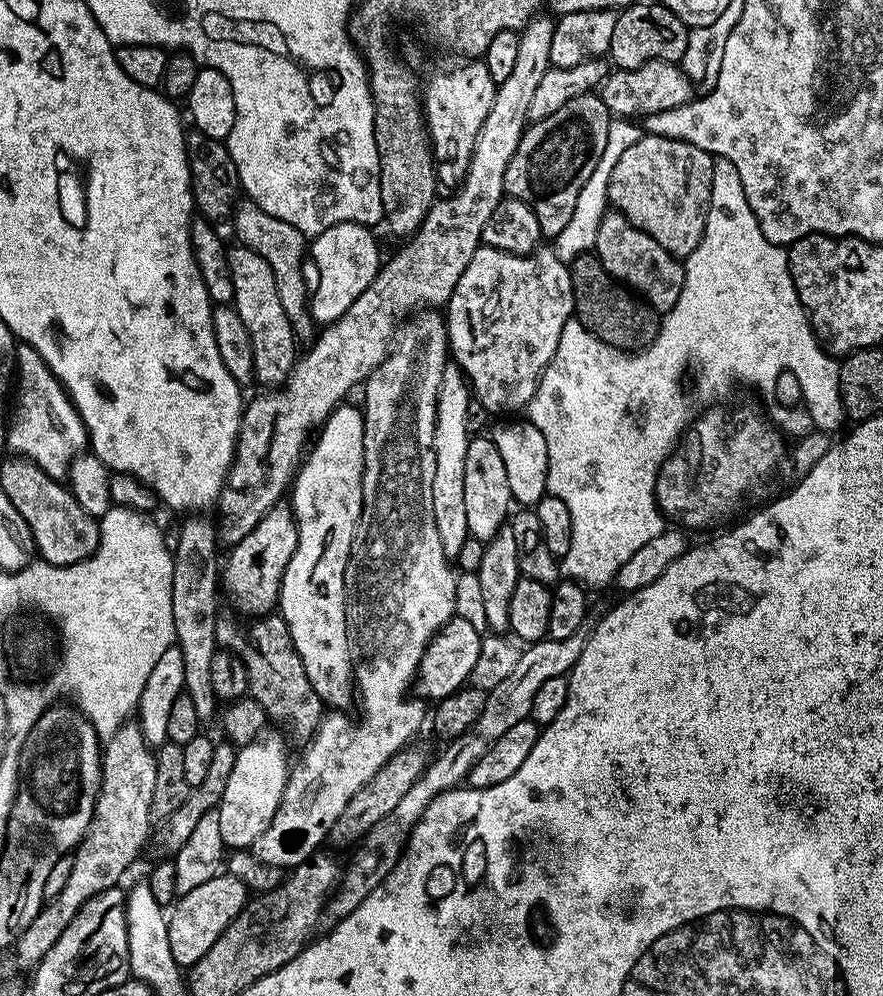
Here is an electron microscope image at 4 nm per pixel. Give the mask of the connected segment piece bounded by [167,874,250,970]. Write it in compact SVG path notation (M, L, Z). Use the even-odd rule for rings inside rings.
M227 874L210 878L210 882L202 882L202 886L183 893L175 901L171 909L172 914L170 912L167 917L170 949L174 962L184 970L191 969L193 964L197 964L202 954L206 954L206 950L210 950L210 946L218 942L222 930L226 930L226 926L234 922L234 918L242 911L249 899L248 887L238 882L238 878Z

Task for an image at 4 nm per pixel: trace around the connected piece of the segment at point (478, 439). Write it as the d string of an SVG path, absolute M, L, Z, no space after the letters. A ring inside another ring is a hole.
M476 434L466 446L466 471L464 472L464 505L469 536L487 542L498 530L509 523L514 501L510 494L510 481L506 478L506 466L498 455L491 435Z

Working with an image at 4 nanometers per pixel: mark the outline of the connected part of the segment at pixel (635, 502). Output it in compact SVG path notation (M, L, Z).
M717 159L714 163L714 178L710 186L710 210L706 218L706 230L702 234L702 242L683 261L684 285L682 294L678 294L678 302L670 311L663 313L660 321L660 333L654 338L654 342L647 348L641 348L639 352L623 352L621 348L610 346L602 342L593 332L587 332L578 319L566 322L562 330L562 338L558 338L558 350L554 350L554 358L546 366L546 370L540 379L540 385L536 388L534 398L528 403L526 409L527 419L532 421L538 430L542 430L542 438L546 438L546 454L548 455L548 491L547 495L554 498L562 498L562 503L570 510L570 522L574 526L574 538L570 538L570 550L560 560L560 571L567 579L576 581L581 586L589 589L600 588L603 584L611 585L616 579L618 570L641 546L646 546L650 538L658 538L666 527L666 517L656 504L656 479L660 473L660 467L666 462L666 458L676 449L685 428L690 423L693 415L692 408L688 405L688 396L684 393L684 375L688 368L696 375L696 396L700 400L712 400L708 402L724 402L724 399L732 392L736 380L740 384L753 384L756 388L770 390L774 386L775 379L783 372L794 374L802 388L802 404L807 408L810 418L815 427L826 433L835 433L835 428L840 423L845 423L844 403L840 393L840 365L837 357L828 355L820 341L816 339L812 324L808 321L808 315L804 313L804 307L796 293L794 282L790 278L788 269L788 253L781 245L772 244L762 234L758 226L758 218L754 218L754 210L750 210L750 202L746 202L746 190L742 190L742 178L738 178L738 170L734 170L734 162Z

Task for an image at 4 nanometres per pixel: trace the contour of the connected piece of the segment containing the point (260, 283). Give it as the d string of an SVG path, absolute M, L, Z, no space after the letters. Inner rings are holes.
M243 246L228 248L228 269L234 278L234 298L238 318L246 326L252 343L252 374L255 383L260 386L280 386L288 379L292 367L296 365L298 337L286 310L282 310L282 298L278 298L278 286L270 270L270 262L254 250Z

